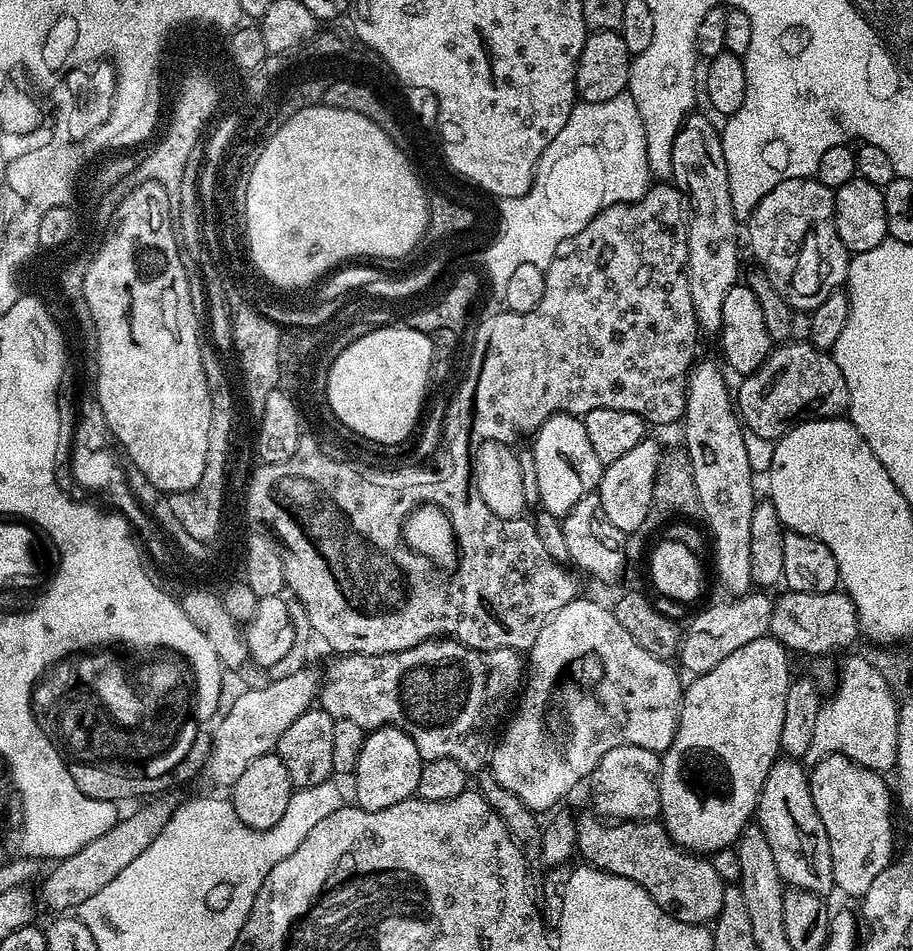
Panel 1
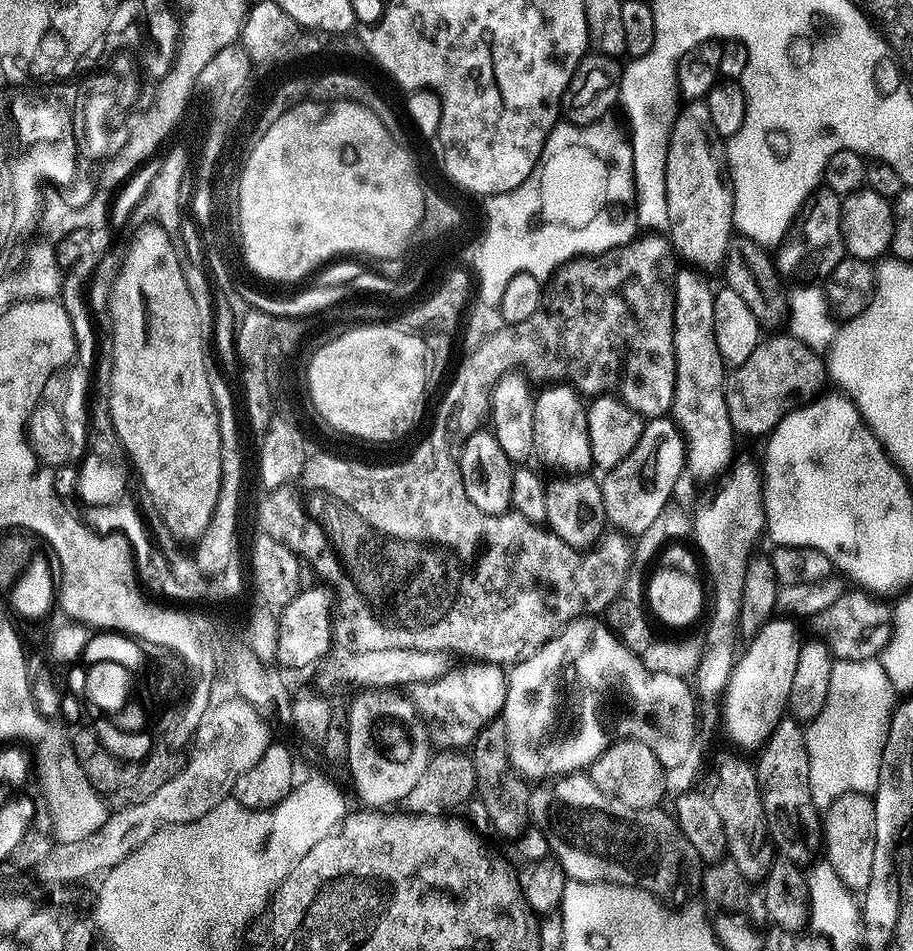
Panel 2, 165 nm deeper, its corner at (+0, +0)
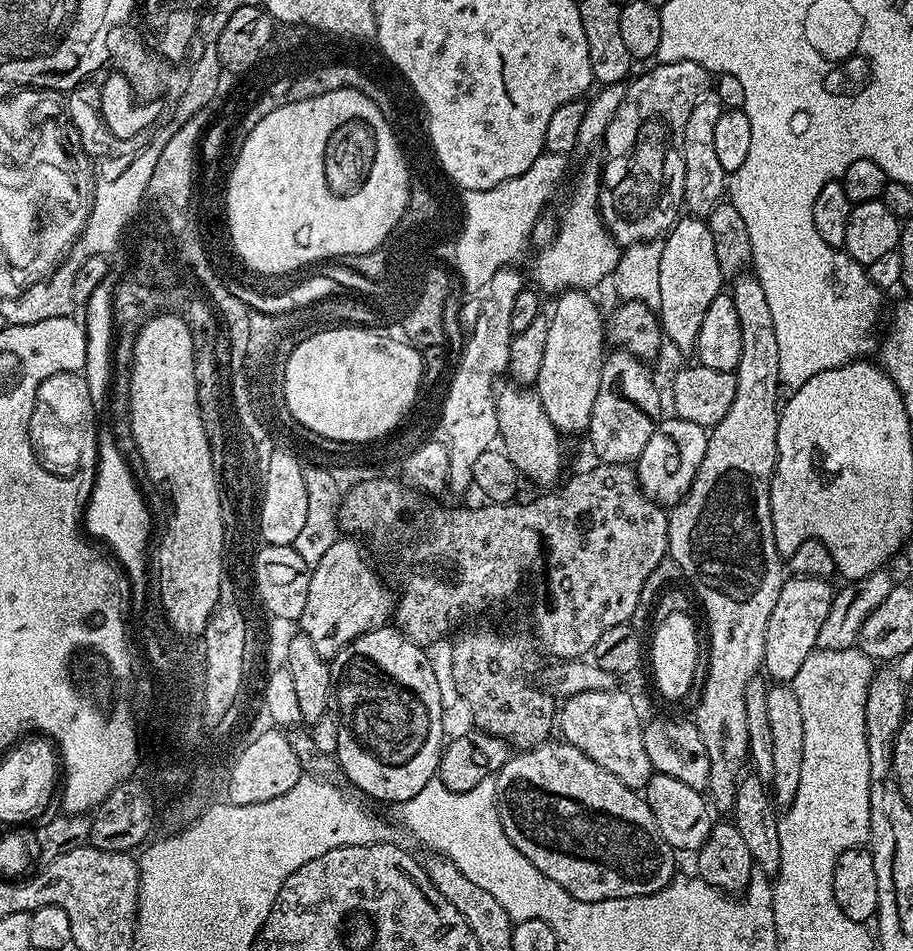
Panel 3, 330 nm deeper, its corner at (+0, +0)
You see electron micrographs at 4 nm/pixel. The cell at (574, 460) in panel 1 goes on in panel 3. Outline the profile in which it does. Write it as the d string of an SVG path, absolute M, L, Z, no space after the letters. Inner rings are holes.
M569 290L555 297L556 309L550 312L549 334L546 341L546 352L543 355L542 370L534 385L534 391L540 397L546 410L546 418L554 422L556 431L583 433L590 422L590 414L594 410L594 398L598 398L598 382L602 382L602 366L606 355L606 320L600 317L600 308L591 300L584 290Z

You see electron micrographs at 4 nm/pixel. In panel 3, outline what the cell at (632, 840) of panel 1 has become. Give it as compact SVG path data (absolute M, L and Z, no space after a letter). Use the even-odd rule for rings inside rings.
M545 742L536 748L517 751L495 775L496 808L500 812L500 821L504 827L506 838L510 838L512 845L535 868L542 870L542 874L546 874L546 878L558 882L558 886L567 890L575 900L602 902L603 900L617 900L623 896L645 896L665 888L677 875L676 859L678 856L666 842L666 838L662 838L661 832L658 831L658 822L654 822L654 814L650 814L650 806L644 800L643 795L637 789L626 786L621 780L614 778L614 774L610 774L610 770L602 770L602 766L598 766L598 762L586 758L586 754L582 754L582 750L578 750L573 744L567 742L552 743Z

